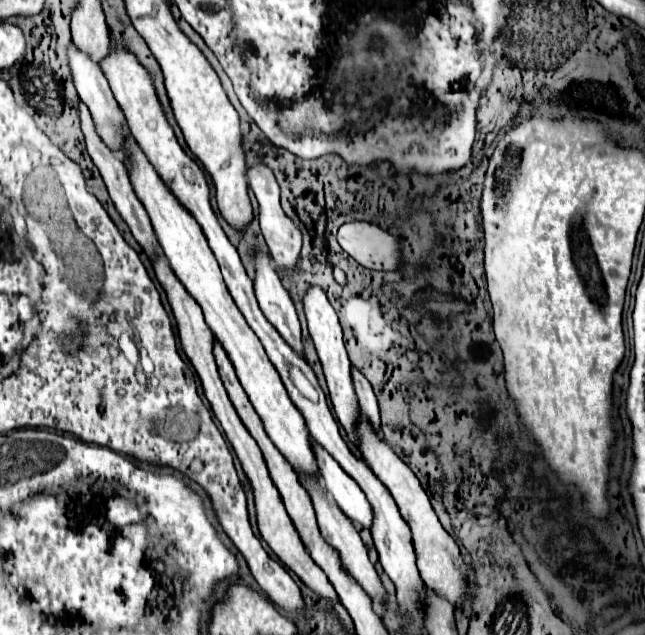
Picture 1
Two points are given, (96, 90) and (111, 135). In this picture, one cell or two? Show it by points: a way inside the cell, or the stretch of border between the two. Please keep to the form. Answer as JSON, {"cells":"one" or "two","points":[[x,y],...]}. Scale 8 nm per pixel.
{"cells":"one","points":[[102,113]]}

